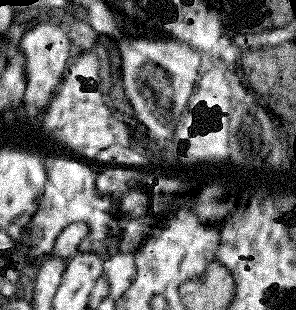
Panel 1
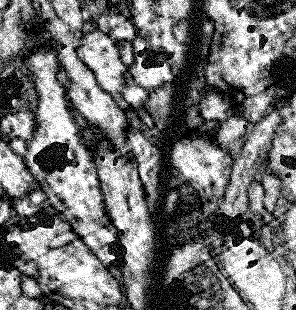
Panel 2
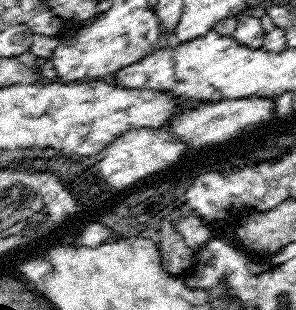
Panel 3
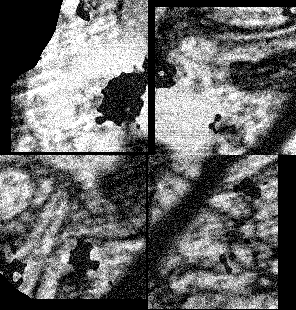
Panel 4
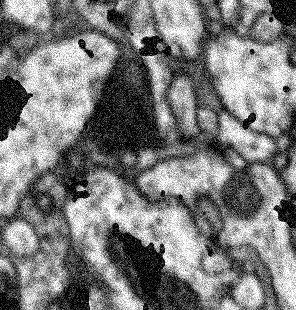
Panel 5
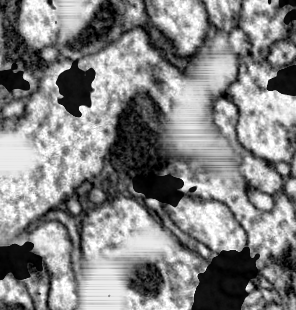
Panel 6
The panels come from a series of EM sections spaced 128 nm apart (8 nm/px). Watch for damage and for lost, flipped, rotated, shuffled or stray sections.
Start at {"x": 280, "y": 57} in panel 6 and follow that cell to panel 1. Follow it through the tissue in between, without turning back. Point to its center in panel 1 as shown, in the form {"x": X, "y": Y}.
{"x": 13, "y": 87}

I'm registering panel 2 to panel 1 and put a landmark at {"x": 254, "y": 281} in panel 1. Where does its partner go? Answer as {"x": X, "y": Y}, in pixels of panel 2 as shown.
{"x": 240, "y": 30}

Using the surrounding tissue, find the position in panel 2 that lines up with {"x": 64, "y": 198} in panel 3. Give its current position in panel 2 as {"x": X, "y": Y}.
{"x": 175, "y": 268}

